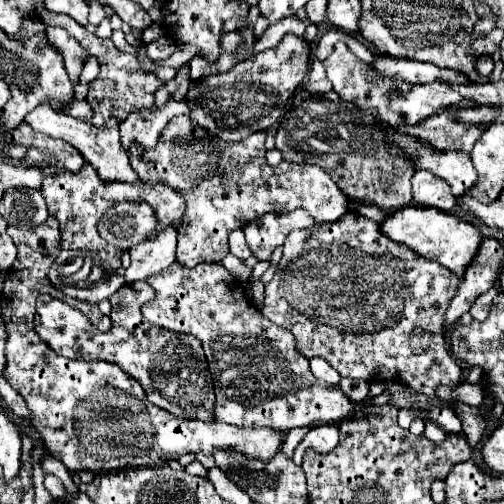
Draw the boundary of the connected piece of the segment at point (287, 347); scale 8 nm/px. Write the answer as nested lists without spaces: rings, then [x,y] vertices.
[[[174,262],[166,270],[148,276],[146,282],[156,292],[156,298],[142,306],[146,320],[174,332],[190,332],[204,346],[216,394],[214,420],[240,428],[266,426],[274,430],[290,430],[298,424],[310,426],[316,422],[338,422],[356,412],[356,402],[352,402],[338,386],[328,386],[310,372],[308,358],[296,350],[294,336],[288,330],[266,320],[260,310],[248,300],[244,284],[236,280],[220,262],[198,264],[196,268],[186,268]]]

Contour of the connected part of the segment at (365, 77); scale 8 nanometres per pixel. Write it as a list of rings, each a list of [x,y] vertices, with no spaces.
[[[336,44],[334,52],[324,62],[326,76],[334,84],[334,92],[346,100],[358,106],[362,112],[368,112],[376,116],[380,122],[386,122],[390,126],[400,124],[418,124],[432,116],[436,110],[442,110],[446,106],[452,106],[462,100],[462,96],[444,82],[432,82],[432,84],[408,84],[404,80],[390,80],[384,76],[378,76],[370,64],[358,60],[346,44]]]

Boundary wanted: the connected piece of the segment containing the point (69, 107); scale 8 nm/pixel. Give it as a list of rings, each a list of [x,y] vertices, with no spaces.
[[[74,100],[72,104],[64,104],[64,108],[66,108],[66,114],[90,122],[90,104],[86,104],[86,100],[82,100],[82,102]]]

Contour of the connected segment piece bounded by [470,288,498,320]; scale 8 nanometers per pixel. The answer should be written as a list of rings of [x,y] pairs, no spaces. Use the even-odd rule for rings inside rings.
[[[492,288],[488,294],[482,294],[478,296],[478,300],[474,300],[472,308],[470,308],[470,314],[474,320],[486,320],[488,312],[490,312],[490,304],[492,304],[492,298],[498,294],[498,288]]]

